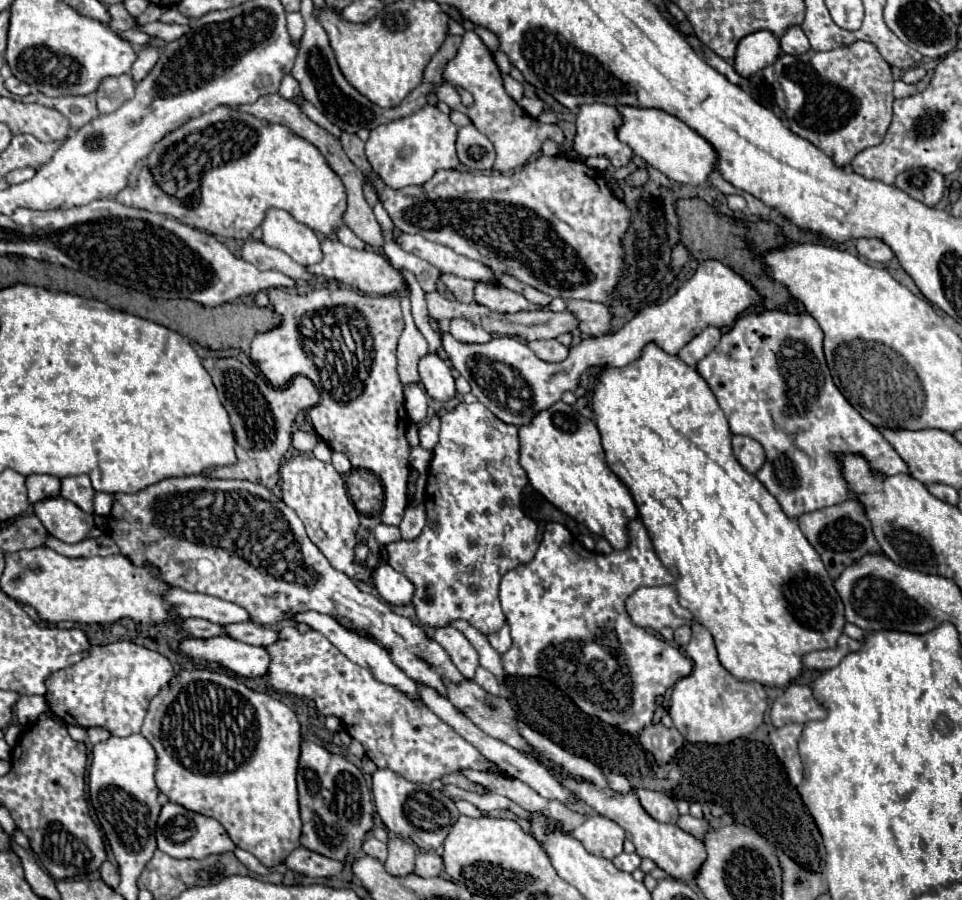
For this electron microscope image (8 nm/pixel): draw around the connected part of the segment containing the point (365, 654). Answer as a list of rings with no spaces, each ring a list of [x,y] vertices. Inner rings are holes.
[[[309,611],[309,613],[297,613],[297,617],[291,617],[291,621],[293,621],[293,623],[305,623],[305,625],[309,625],[311,629],[319,631],[321,635],[325,635],[349,661],[353,661],[353,663],[357,663],[357,665],[369,669],[371,675],[373,675],[377,681],[381,681],[381,683],[385,683],[385,685],[393,685],[397,691],[405,693],[405,695],[407,695],[409,699],[413,699],[413,701],[419,701],[419,699],[421,699],[421,697],[417,697],[417,687],[415,687],[415,683],[413,683],[401,669],[397,669],[397,665],[393,665],[389,653],[387,653],[383,647],[379,647],[377,643],[373,643],[371,639],[363,639],[363,637],[359,637],[355,631],[343,629],[333,617],[323,615],[323,613],[313,613],[313,611]]]

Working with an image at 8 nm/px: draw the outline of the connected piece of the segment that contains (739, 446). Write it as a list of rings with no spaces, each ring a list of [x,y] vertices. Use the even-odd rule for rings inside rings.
[[[733,435],[733,453],[735,453],[737,461],[749,473],[757,473],[763,467],[763,463],[765,463],[765,451],[763,451],[763,447],[755,439],[751,439],[751,437]]]

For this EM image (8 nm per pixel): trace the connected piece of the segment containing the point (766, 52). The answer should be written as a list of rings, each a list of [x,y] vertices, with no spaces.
[[[757,31],[739,41],[733,67],[741,77],[747,79],[757,71],[773,65],[779,53],[781,53],[781,47],[777,37],[769,31]]]

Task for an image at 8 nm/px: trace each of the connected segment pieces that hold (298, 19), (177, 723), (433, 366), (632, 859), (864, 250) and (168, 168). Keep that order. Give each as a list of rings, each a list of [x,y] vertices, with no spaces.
[[[289,13],[287,15],[287,29],[289,29],[289,35],[293,37],[293,43],[299,45],[301,37],[303,37],[303,17],[301,17],[301,13]]]
[[[191,669],[177,673],[149,703],[141,735],[157,751],[155,781],[171,803],[217,819],[231,841],[253,853],[265,867],[275,867],[299,847],[301,819],[297,803],[297,761],[301,727],[295,713],[267,693],[257,693],[243,683],[215,671]]]
[[[427,353],[419,359],[419,377],[433,399],[447,401],[455,395],[455,379],[439,355]]]
[[[621,853],[621,855],[617,855],[613,859],[613,865],[617,869],[621,869],[621,871],[627,871],[627,873],[633,873],[639,867],[639,863],[641,863],[641,857],[635,855],[635,853],[631,853],[631,855],[629,853]]]
[[[857,239],[855,245],[857,245],[859,255],[865,257],[867,261],[873,261],[873,263],[889,263],[893,259],[891,247],[887,247],[879,239]]]
[[[217,107],[163,137],[155,145],[153,153],[143,161],[133,191],[117,193],[115,201],[129,207],[163,213],[189,227],[237,241],[251,239],[251,233],[263,223],[269,209],[285,209],[299,223],[305,223],[317,233],[325,233],[325,237],[333,237],[333,233],[341,227],[347,209],[343,181],[327,165],[323,153],[313,143],[297,137],[283,125],[273,125],[265,119],[259,121],[253,115],[231,107]]]

